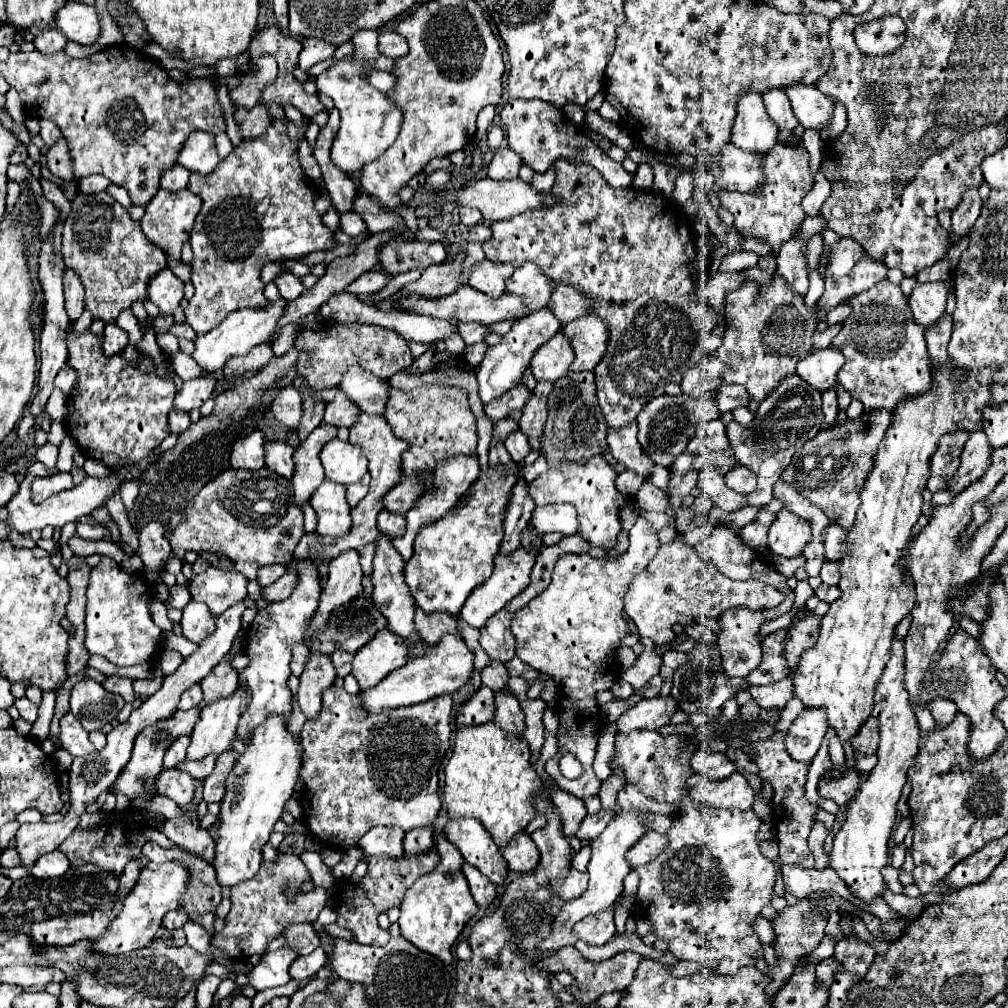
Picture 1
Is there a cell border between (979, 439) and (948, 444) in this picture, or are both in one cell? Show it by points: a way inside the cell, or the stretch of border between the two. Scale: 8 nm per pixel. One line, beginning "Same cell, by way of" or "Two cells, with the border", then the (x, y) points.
Two cells, with the border (946, 490), (948, 480), (959, 468), (960, 456), (966, 442), (969, 440), (970, 432)

